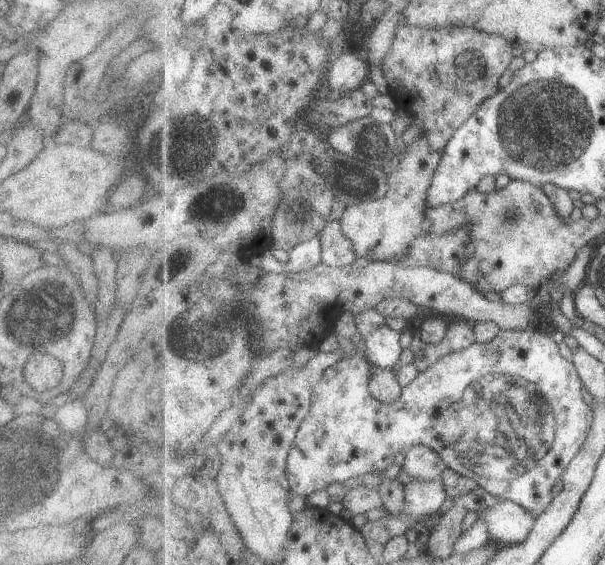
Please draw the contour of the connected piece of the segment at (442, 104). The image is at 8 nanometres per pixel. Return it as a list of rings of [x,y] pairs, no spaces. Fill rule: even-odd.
[[[403,26],[398,28],[393,46],[385,56],[382,67],[400,105],[410,104],[409,110],[424,123],[423,133],[429,136],[431,146],[443,154],[455,133],[470,118],[473,118],[473,115],[485,104],[485,101],[493,98],[502,89],[501,78],[507,72],[507,68],[511,68],[511,62],[514,62],[515,59],[513,49],[513,43],[509,42],[509,39],[503,35],[483,32],[475,27],[427,29],[419,28],[419,26]],[[465,52],[481,52],[485,56],[487,66],[485,66],[485,76],[483,78],[479,78],[475,82],[465,82],[459,76],[459,74],[469,72],[467,68],[457,64],[459,58]]]

